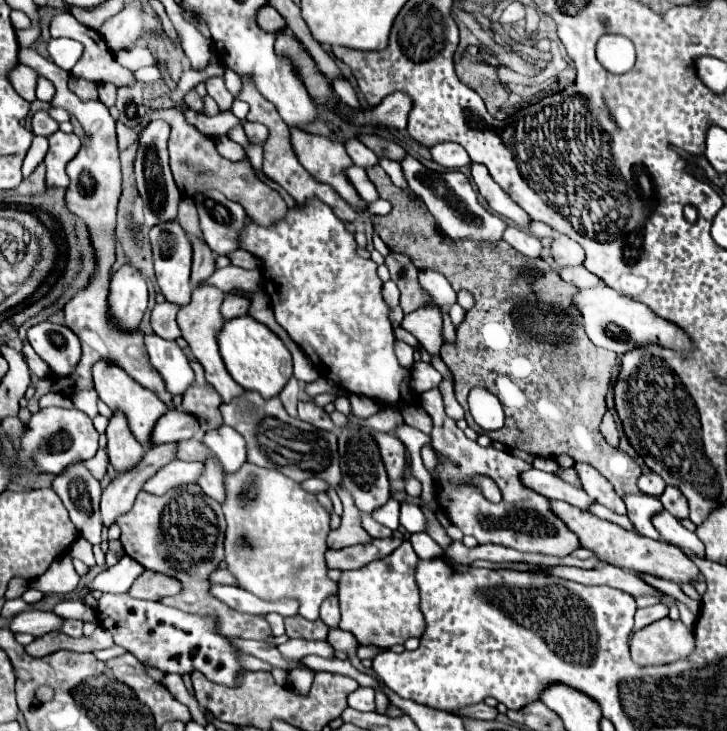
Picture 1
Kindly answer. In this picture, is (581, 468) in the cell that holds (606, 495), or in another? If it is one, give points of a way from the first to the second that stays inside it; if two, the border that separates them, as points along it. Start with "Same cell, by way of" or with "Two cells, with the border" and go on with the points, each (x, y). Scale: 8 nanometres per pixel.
Same cell, by way of (595, 482)

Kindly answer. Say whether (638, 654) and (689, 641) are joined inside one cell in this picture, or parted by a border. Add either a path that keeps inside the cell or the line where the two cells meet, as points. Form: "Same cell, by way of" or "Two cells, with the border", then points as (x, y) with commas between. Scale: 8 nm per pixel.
Same cell, by way of (663, 646)

